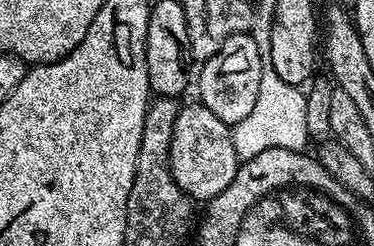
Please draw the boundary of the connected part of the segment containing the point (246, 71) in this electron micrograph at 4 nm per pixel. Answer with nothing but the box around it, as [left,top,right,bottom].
[195,34,263,124]

